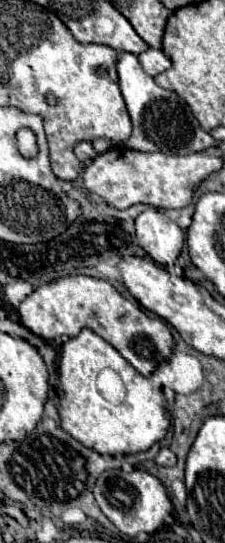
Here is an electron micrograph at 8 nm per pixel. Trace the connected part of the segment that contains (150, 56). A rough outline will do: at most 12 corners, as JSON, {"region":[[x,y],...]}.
{"region":[[147,48],[139,54],[143,70],[157,76],[171,68],[163,50]]}

